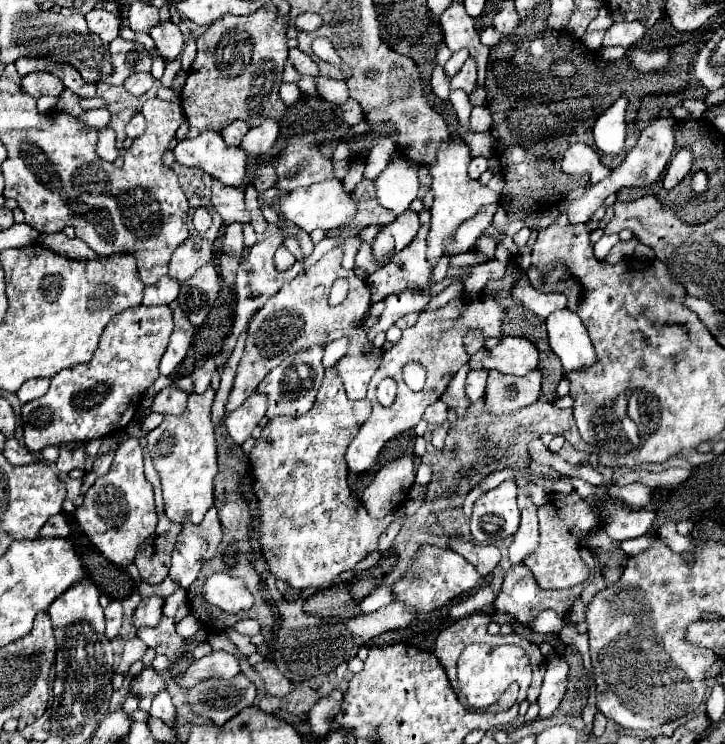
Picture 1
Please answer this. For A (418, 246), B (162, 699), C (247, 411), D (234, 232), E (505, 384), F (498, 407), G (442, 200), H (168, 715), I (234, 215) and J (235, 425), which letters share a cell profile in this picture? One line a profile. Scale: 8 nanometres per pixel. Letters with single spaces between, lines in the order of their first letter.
A
B H
C J
D
E F
G
I

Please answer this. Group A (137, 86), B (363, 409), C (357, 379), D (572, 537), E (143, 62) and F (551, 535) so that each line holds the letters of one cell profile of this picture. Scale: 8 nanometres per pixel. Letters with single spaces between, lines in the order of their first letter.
A
B
C
D F
E

